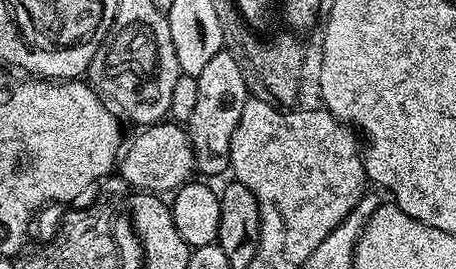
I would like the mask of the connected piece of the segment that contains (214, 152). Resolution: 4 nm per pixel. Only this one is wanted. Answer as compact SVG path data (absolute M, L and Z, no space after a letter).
M223 48L205 65L197 80L200 93L196 100L196 109L188 123L194 164L199 175L227 173L230 170L232 132L236 132L236 124L240 124L240 116L244 113L244 104L248 97L244 72L240 72L236 56Z

